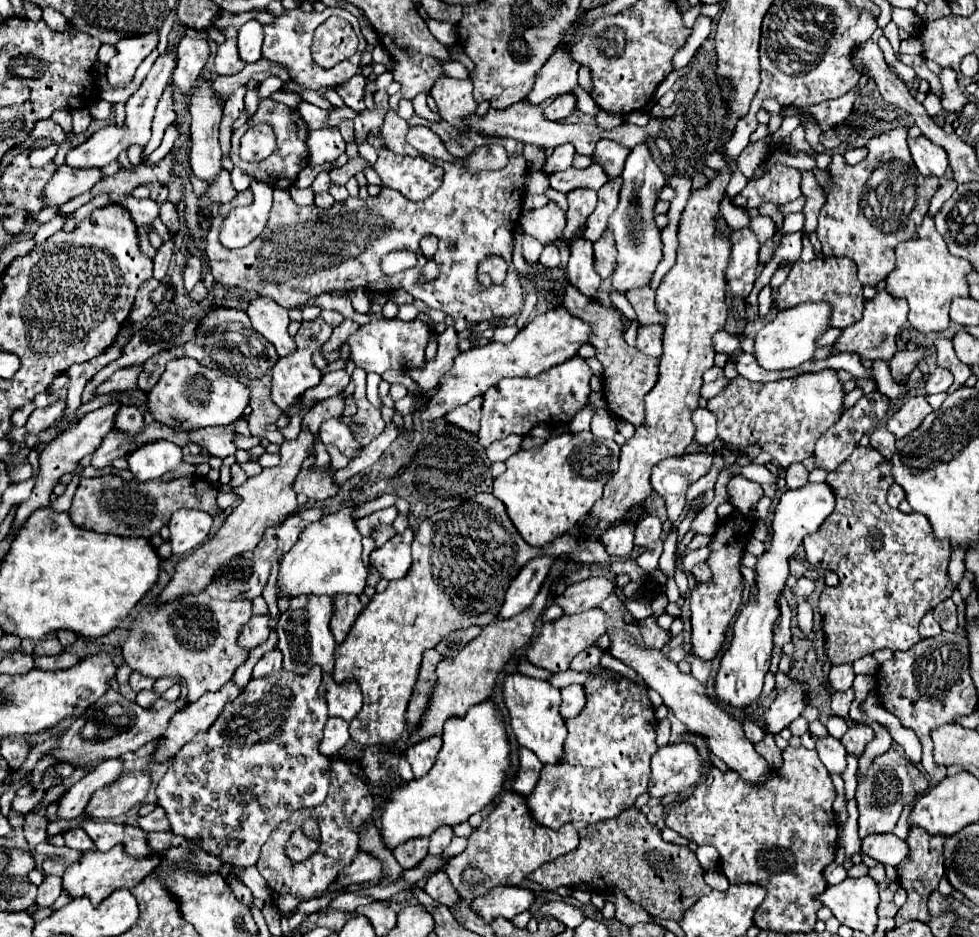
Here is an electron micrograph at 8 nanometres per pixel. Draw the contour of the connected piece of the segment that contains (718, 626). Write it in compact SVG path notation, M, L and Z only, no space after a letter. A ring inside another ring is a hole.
M730 516L730 520L722 522L716 532L714 540L710 544L710 558L706 560L714 580L706 584L696 584L694 590L690 590L690 610L692 610L692 654L704 662L710 662L720 652L728 624L732 616L736 614L740 602L742 602L742 574L740 574L740 558L744 554L746 542L752 538L752 518L736 518Z

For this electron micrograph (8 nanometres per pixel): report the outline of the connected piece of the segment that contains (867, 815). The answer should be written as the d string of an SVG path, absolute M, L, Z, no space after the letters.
M888 750L880 756L876 756L868 768L868 774L858 780L856 788L856 804L858 804L858 834L860 838L866 838L870 834L880 832L892 832L904 804L914 800L918 794L922 794L928 788L926 776L906 758L902 758L898 752Z

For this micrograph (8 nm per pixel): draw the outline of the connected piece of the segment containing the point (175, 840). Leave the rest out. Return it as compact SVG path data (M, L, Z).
M152 832L148 834L148 844L154 852L166 852L174 846L182 846L186 842L186 838L180 838L172 832Z

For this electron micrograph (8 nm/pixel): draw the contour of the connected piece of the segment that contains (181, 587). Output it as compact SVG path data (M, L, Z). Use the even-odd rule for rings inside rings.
M302 428L300 436L296 440L284 440L280 444L280 464L278 466L264 468L258 476L248 478L242 486L236 488L236 494L240 494L242 502L234 508L234 512L226 518L222 528L210 540L206 540L200 548L196 548L192 554L188 554L186 558L182 558L176 564L176 572L174 572L172 580L160 594L162 602L172 602L184 594L194 594L194 592L204 590L212 582L212 576L224 562L232 560L234 556L238 556L242 552L254 550L266 528L280 526L280 522L284 522L284 518L298 508L296 492L292 490L292 482L296 480L296 476L302 468L302 462L308 458L312 446L314 446L312 432L308 428Z

